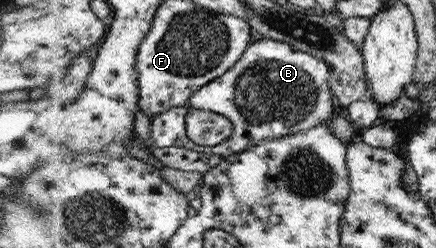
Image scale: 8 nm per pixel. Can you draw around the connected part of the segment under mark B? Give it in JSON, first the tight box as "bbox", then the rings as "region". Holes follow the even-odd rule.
{"bbox":[152,37,335,157],"region":[[[261,37],[253,42],[235,67],[196,92],[188,105],[156,115],[152,122],[152,141],[158,148],[187,147],[200,153],[228,157],[268,140],[312,130],[334,113],[332,99],[335,94],[330,90],[330,77],[327,62],[304,53],[287,41]],[[192,108],[228,116],[235,125],[232,138],[216,147],[198,145],[188,134],[187,121]]]}

